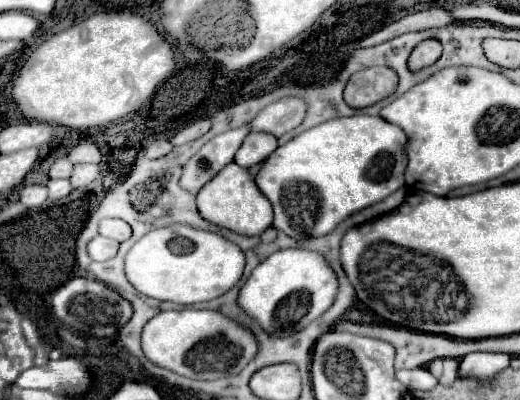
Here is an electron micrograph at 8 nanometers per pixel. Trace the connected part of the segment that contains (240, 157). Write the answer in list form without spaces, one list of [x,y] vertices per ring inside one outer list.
[[[249,133],[235,155],[235,163],[243,167],[253,167],[265,161],[277,149],[277,137],[269,133]]]

